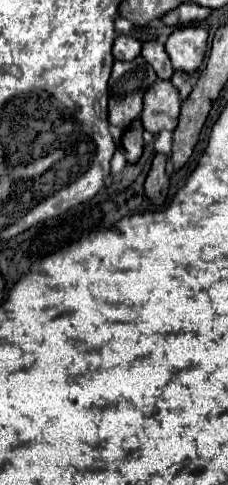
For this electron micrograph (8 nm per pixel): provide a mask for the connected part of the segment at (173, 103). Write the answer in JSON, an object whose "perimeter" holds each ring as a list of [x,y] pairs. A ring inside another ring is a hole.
{"perimeter":[[[169,80],[155,82],[145,94],[145,106],[141,112],[143,128],[151,134],[159,134],[161,130],[175,130],[179,120],[181,98],[177,88]]]}

